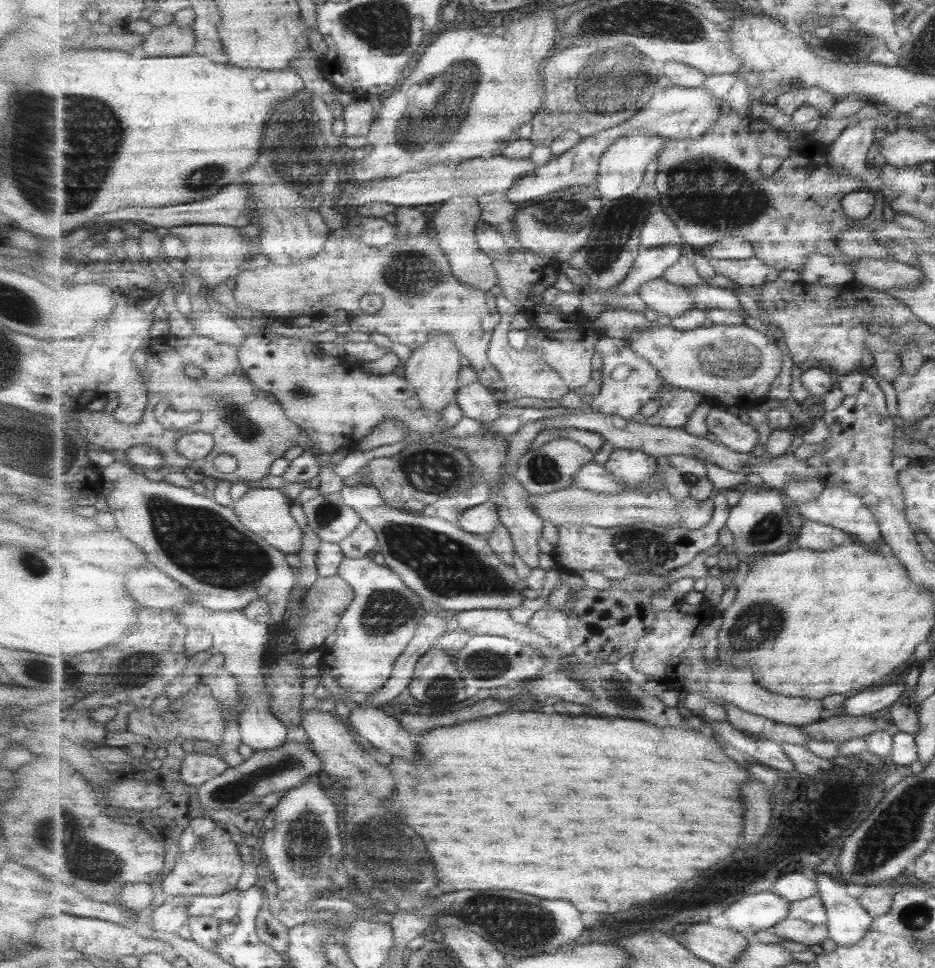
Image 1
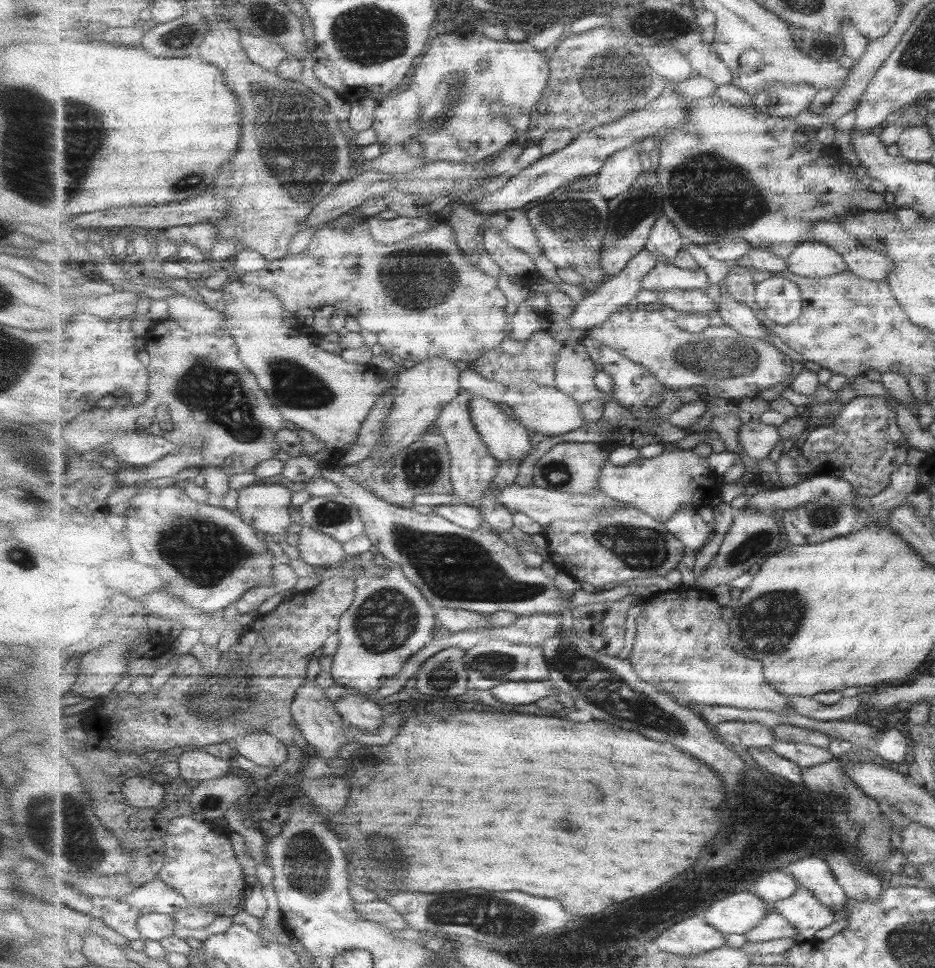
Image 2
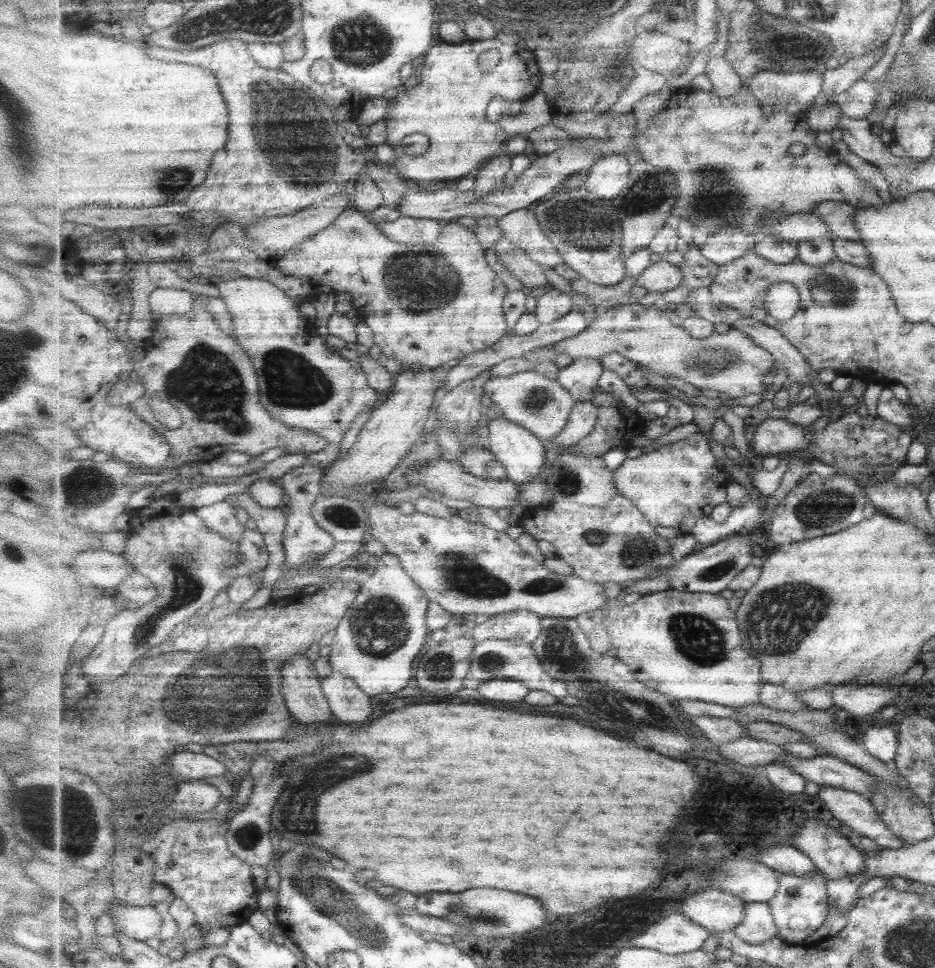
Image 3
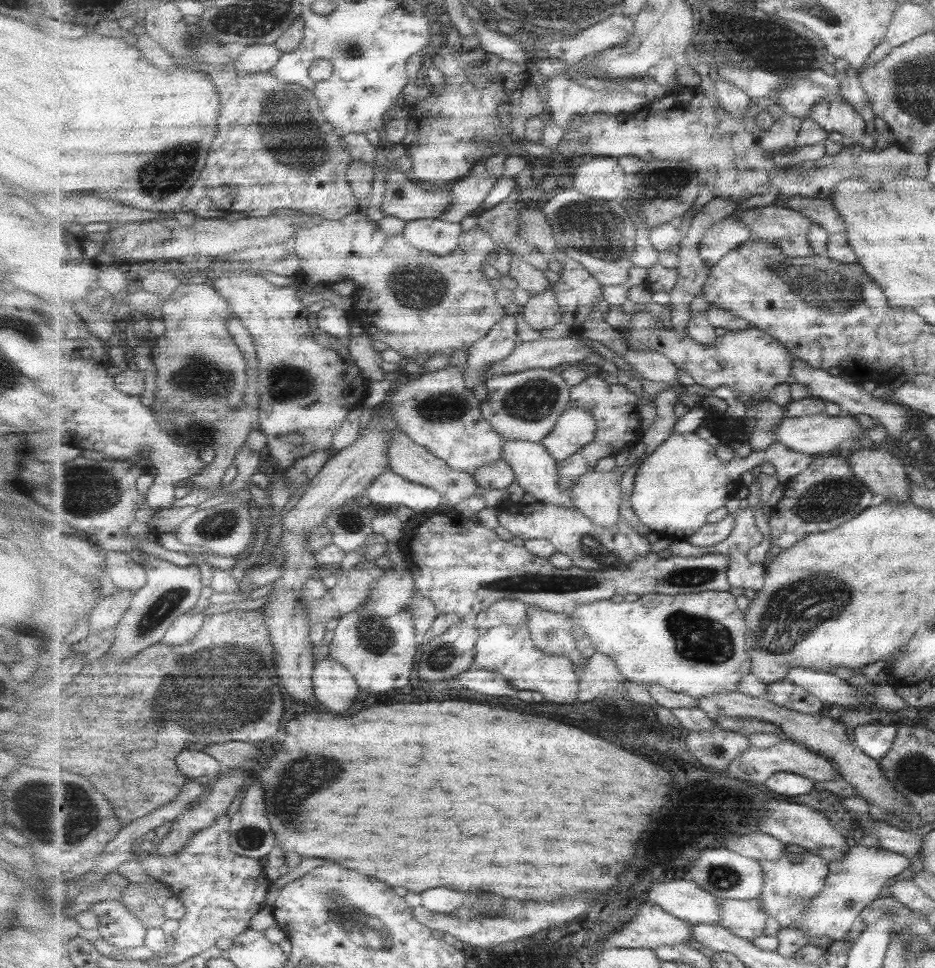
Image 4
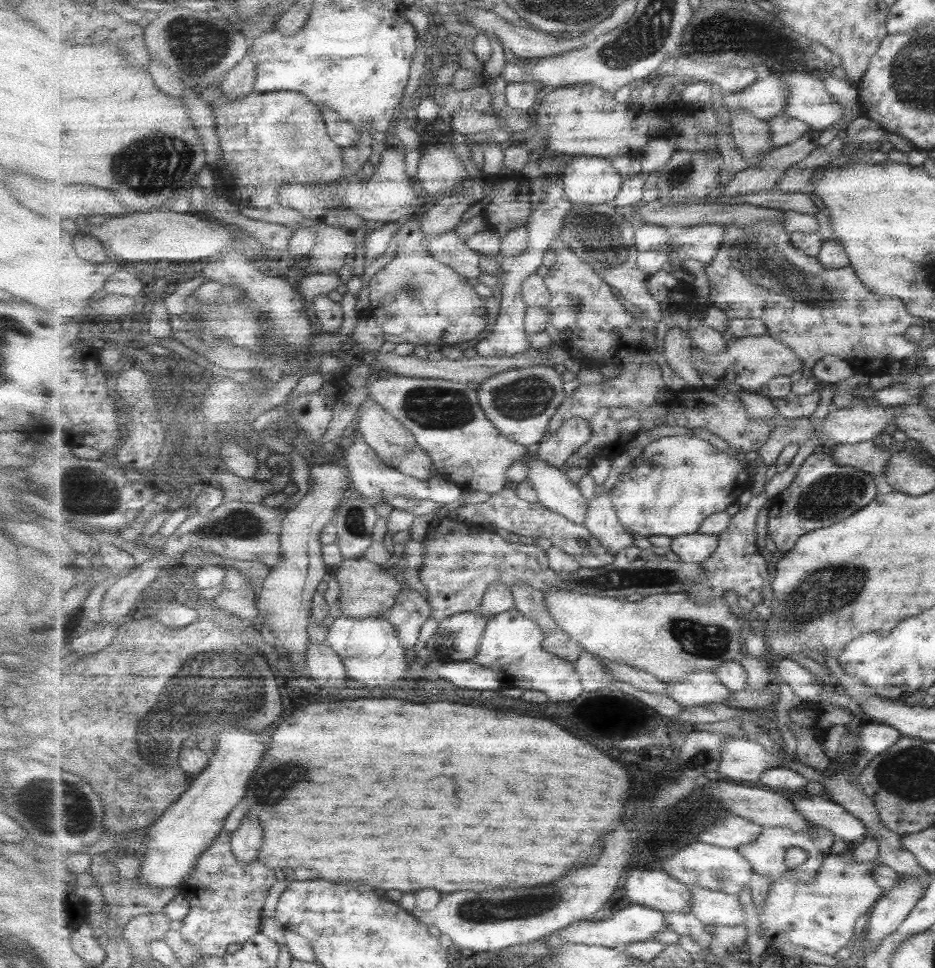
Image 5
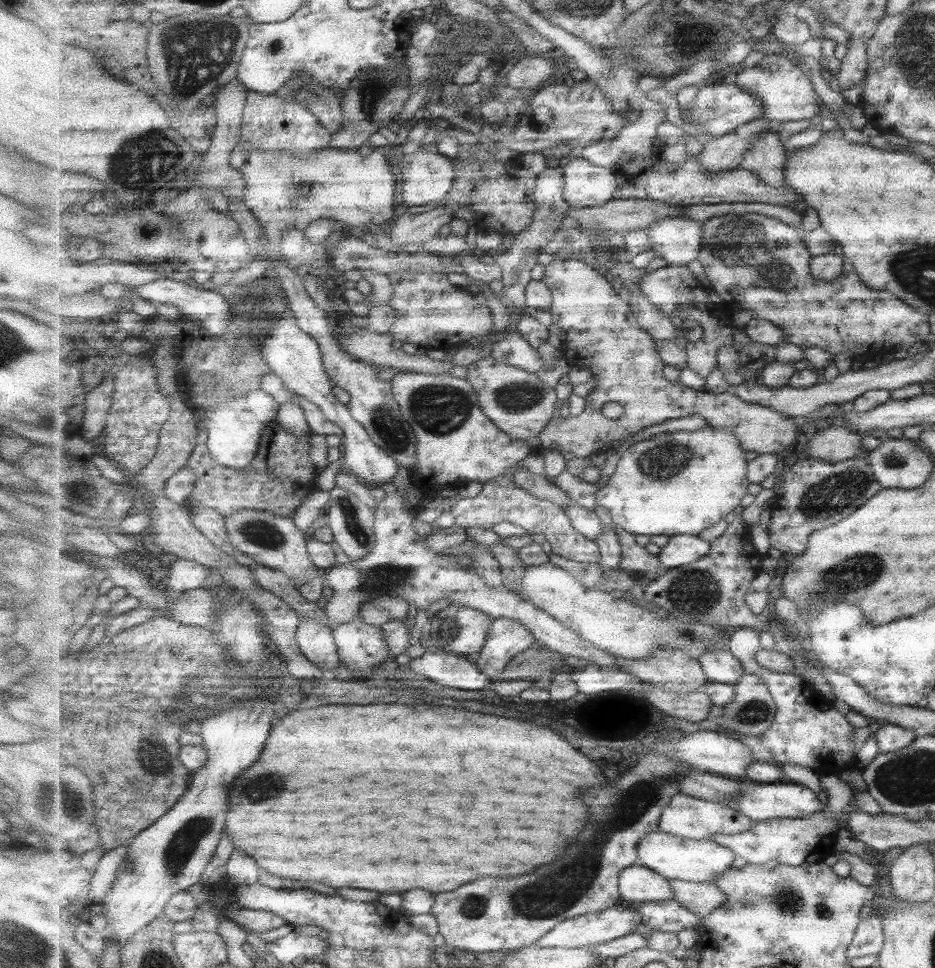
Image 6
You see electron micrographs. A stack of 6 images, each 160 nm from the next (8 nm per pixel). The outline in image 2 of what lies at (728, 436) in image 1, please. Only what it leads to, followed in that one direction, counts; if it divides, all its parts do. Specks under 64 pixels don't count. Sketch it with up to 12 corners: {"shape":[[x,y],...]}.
{"shape":[[757,419],[739,429],[742,453],[767,458],[781,441],[779,426]]}

